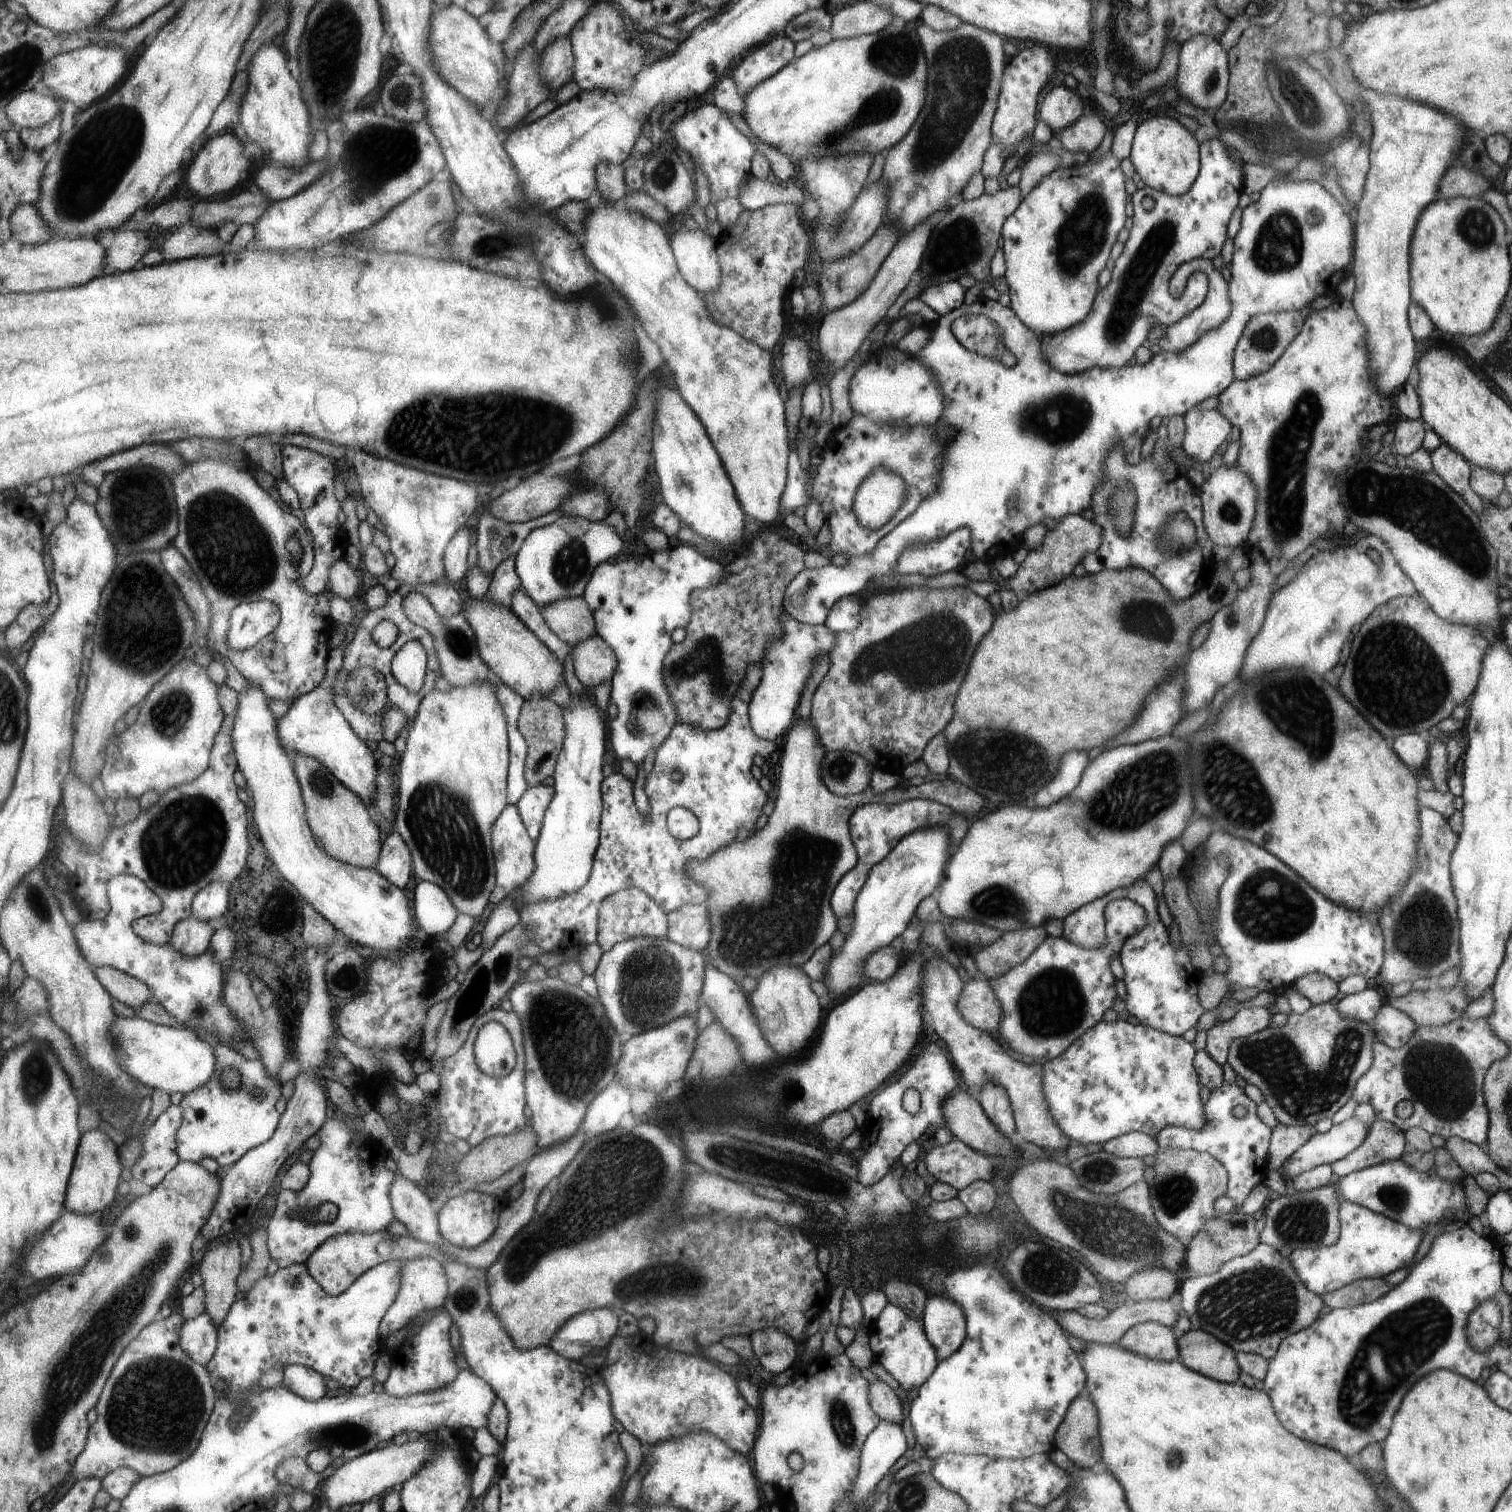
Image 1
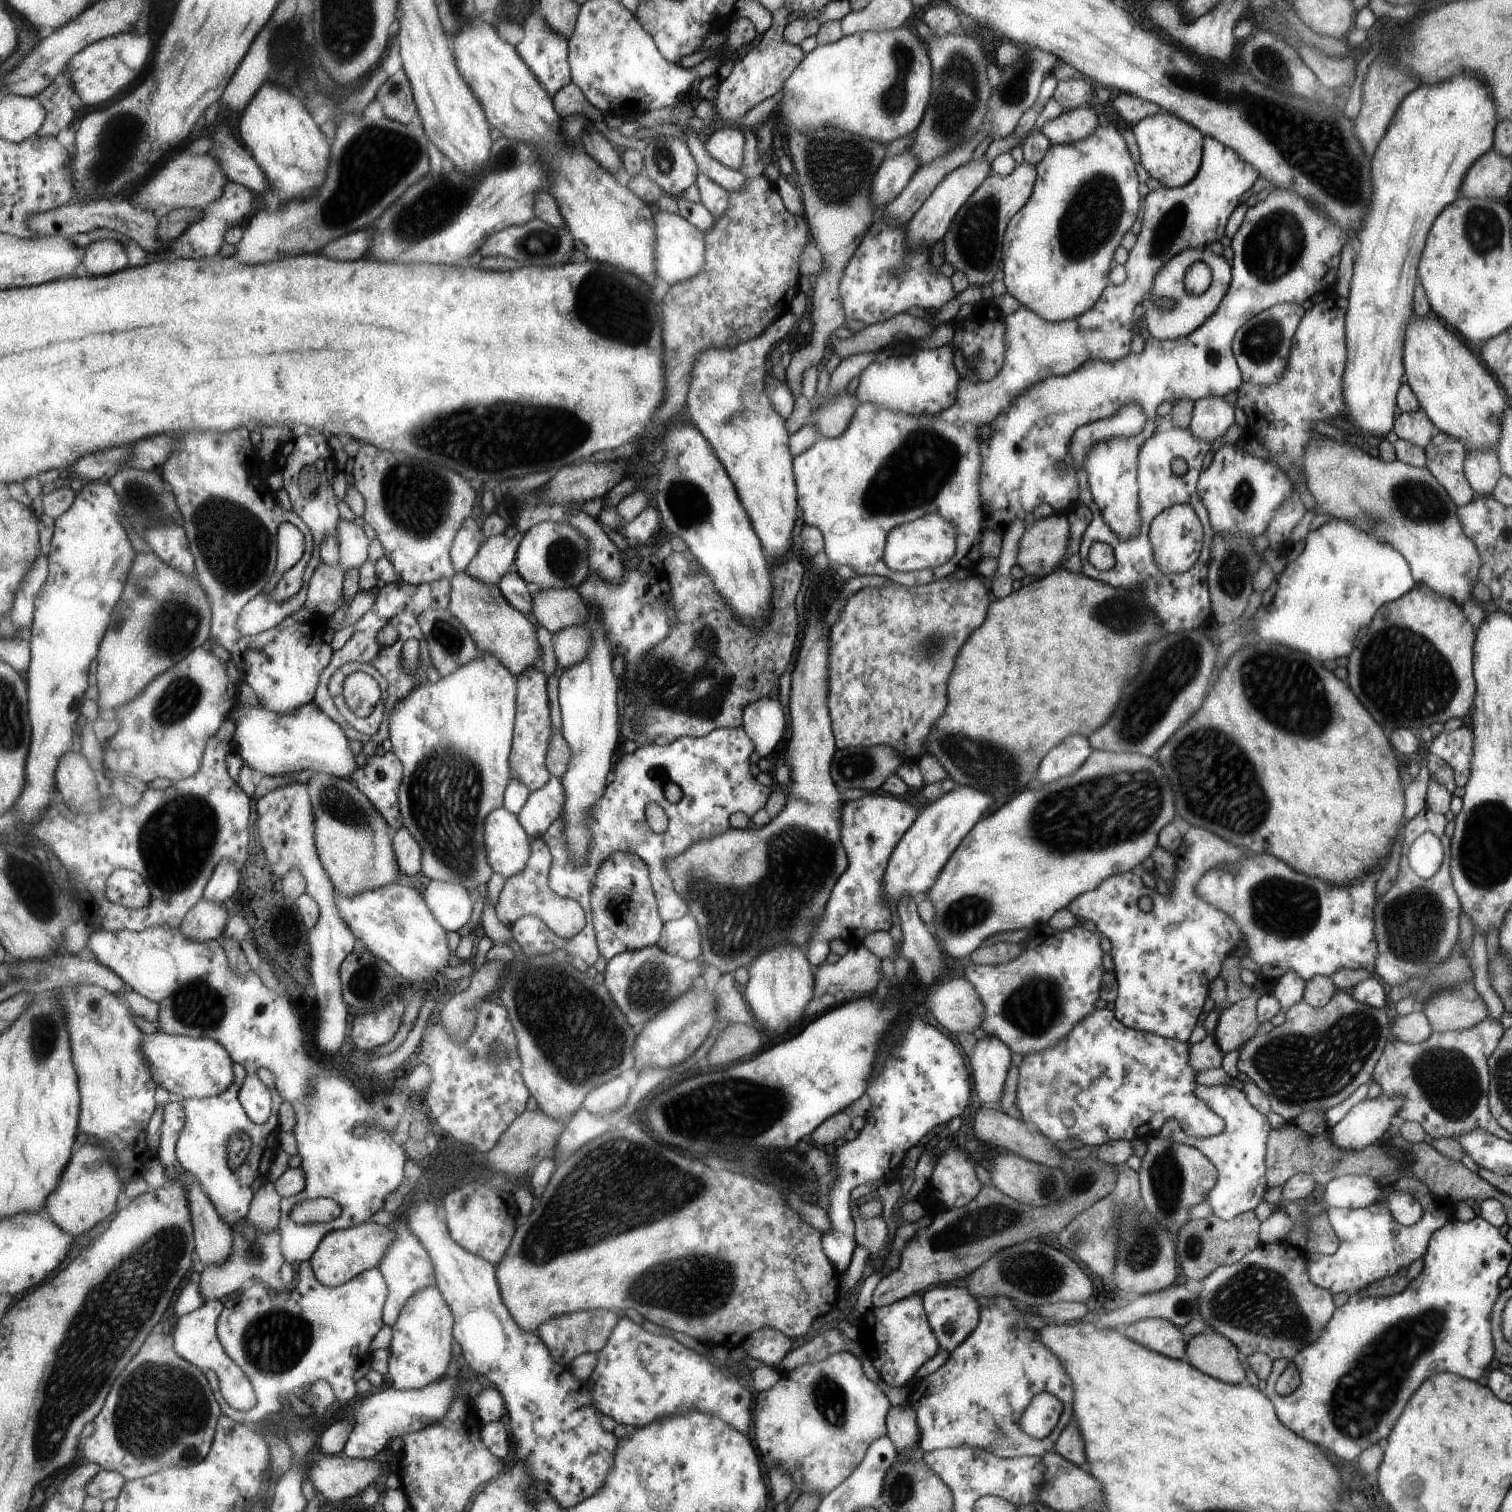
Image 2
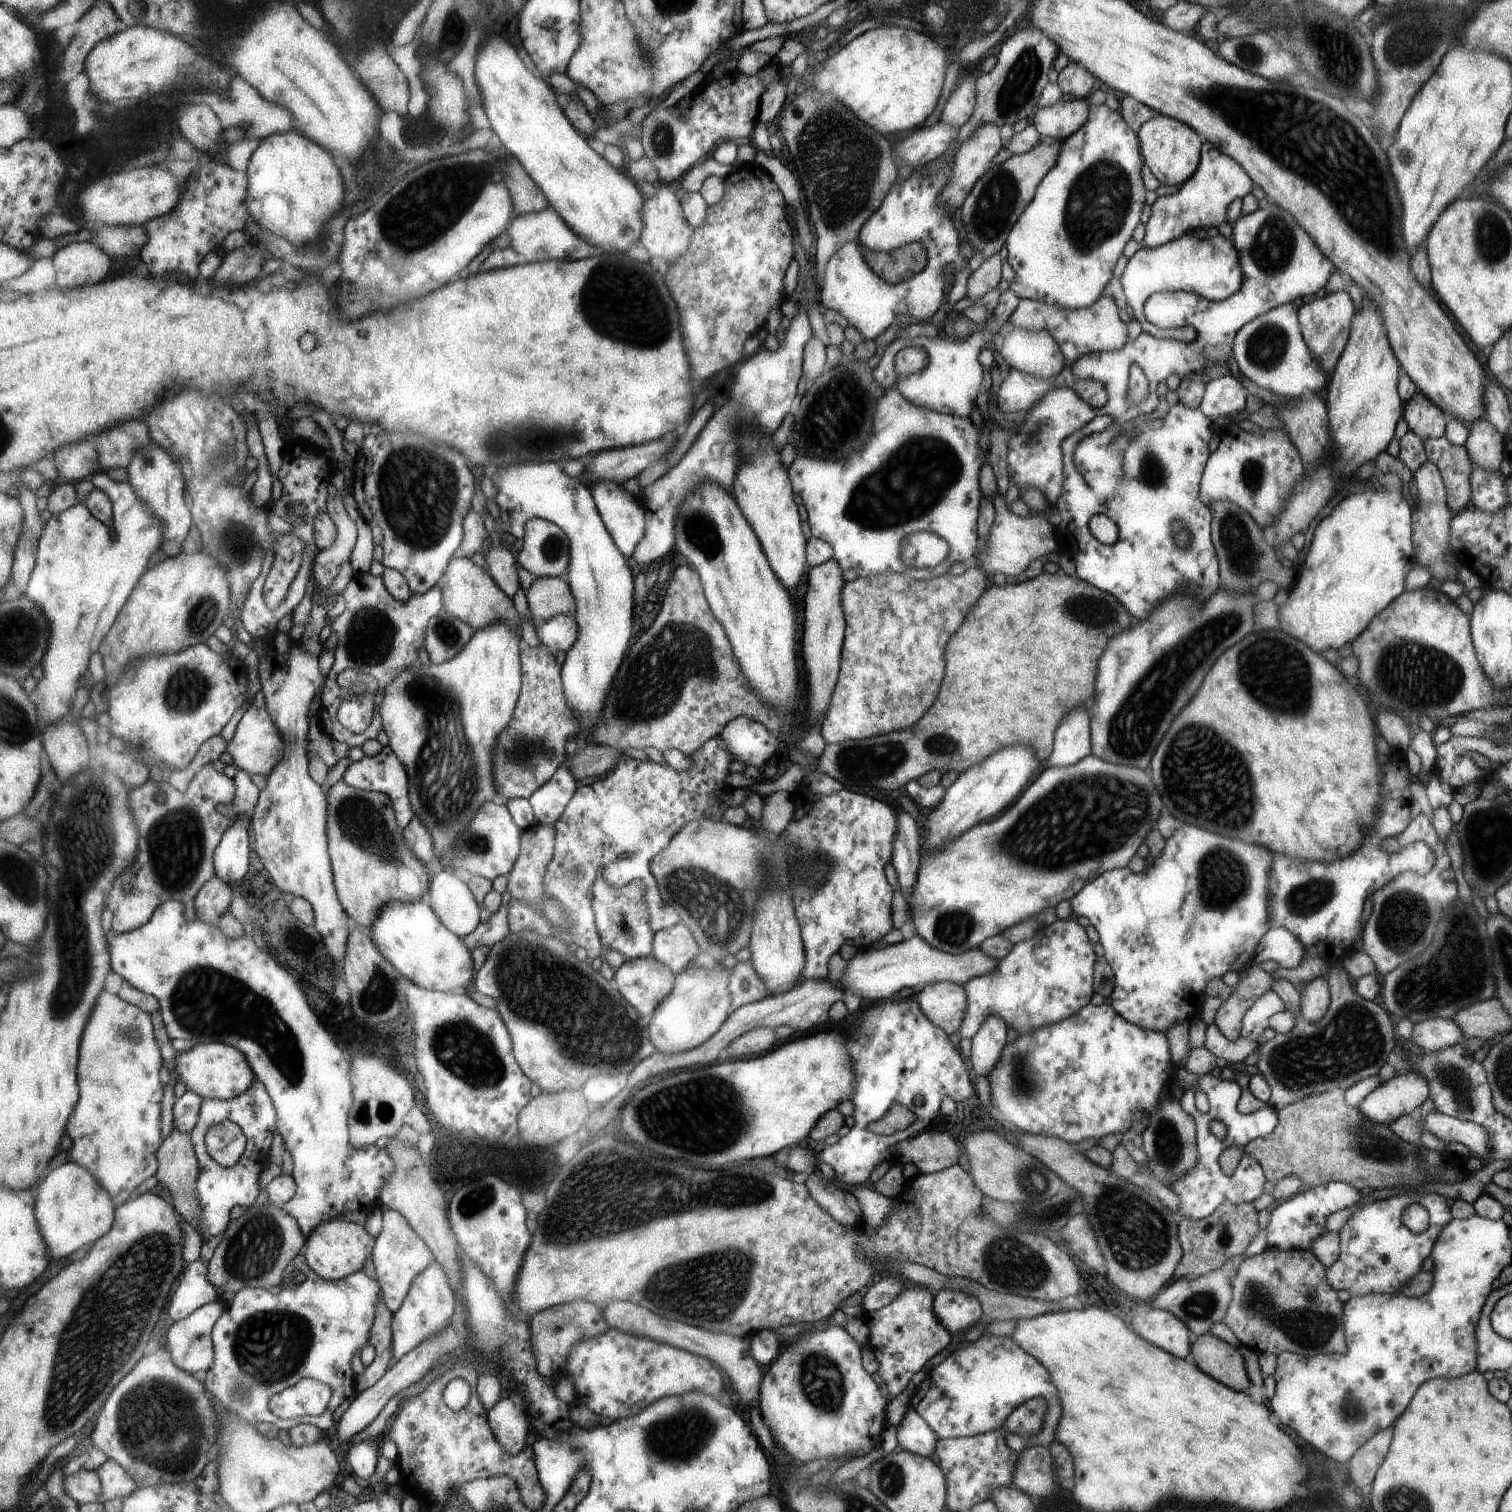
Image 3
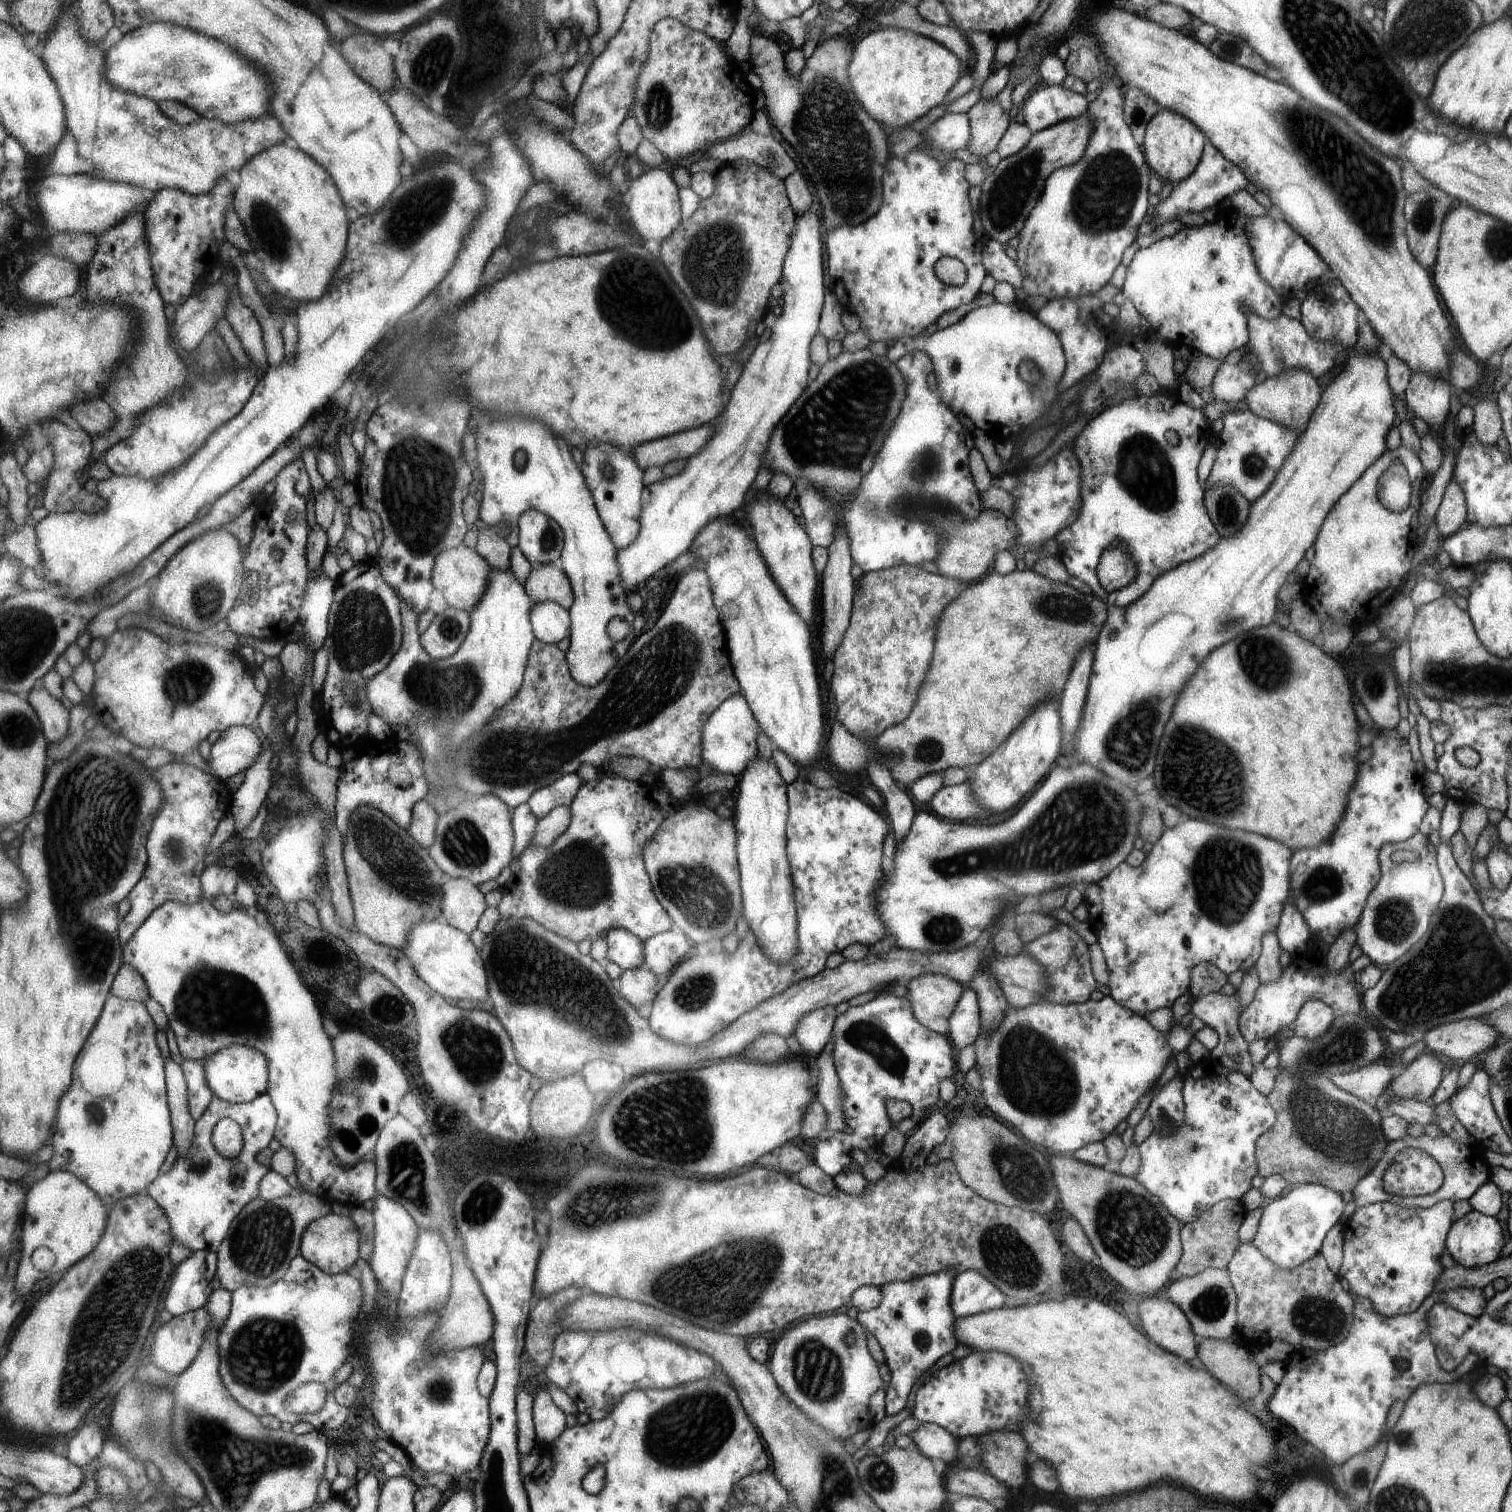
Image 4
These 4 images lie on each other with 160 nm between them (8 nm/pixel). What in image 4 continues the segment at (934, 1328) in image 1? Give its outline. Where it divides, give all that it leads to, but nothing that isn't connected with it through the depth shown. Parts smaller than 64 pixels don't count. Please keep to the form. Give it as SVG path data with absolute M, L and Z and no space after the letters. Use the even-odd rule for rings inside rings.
M974 1270L957 1273L952 1282L951 1307L955 1320L971 1317L1010 1302L1004 1293Z

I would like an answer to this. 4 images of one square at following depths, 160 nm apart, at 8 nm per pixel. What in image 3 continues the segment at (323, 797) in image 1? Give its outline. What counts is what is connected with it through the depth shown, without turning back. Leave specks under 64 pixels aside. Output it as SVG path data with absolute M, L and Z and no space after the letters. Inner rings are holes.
M345 779L338 780L328 790L328 837L329 852L334 868L336 889L340 901L348 912L353 924L358 928L369 928L379 911L389 901L421 901L430 889L429 871L433 869L420 861L399 826L393 801L381 791L364 791L349 786Z

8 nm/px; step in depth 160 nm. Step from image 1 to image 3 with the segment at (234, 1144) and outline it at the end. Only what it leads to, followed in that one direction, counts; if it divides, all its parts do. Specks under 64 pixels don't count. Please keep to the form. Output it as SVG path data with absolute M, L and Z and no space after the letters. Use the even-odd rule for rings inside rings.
M258 1078L243 1094L231 1099L205 1099L203 1101L197 1126L190 1132L190 1139L200 1162L198 1195L202 1217L200 1232L206 1239L224 1233L231 1222L231 1210L237 1205L251 1206L261 1196L261 1172L269 1162L269 1152L278 1134L278 1110L268 1093L264 1082ZM223 1121L233 1121L247 1132L248 1143L241 1160L232 1167L221 1166L212 1157L207 1144L207 1136L213 1126Z

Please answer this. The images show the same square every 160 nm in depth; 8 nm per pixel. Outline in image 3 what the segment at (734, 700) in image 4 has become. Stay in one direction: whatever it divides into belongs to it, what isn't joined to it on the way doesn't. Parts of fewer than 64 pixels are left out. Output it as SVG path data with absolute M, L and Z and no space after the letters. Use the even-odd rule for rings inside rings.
M744 716L732 718L717 737L724 740L734 761L744 762L745 766L763 766L777 744L777 738L765 725Z

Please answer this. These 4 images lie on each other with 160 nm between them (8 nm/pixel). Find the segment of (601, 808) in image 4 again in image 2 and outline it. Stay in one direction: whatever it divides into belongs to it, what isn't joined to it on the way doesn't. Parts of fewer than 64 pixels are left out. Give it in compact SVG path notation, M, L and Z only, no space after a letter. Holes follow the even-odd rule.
M739 726L715 729L704 737L673 738L668 745L643 744L634 753L625 753L616 765L613 781L607 785L604 796L592 810L590 829L593 842L586 864L579 865L572 860L564 842L566 821L562 816L543 836L553 853L550 887L560 897L575 899L583 905L586 910L585 928L567 940L555 934L543 919L525 915L510 928L514 940L525 954L529 957L557 954L569 958L572 955L578 962L593 967L602 952L598 945L592 892L596 888L600 867L613 853L635 853L648 864L665 923L689 913L690 904L674 887L673 879L665 871L666 863L684 853L692 843L725 833L730 828L728 818L733 812L743 812L750 819L759 808L763 808L763 802L772 792L749 774L749 754L753 745L752 739ZM649 802L655 802L665 810L669 818L666 831L655 833L649 828L645 818L645 806Z

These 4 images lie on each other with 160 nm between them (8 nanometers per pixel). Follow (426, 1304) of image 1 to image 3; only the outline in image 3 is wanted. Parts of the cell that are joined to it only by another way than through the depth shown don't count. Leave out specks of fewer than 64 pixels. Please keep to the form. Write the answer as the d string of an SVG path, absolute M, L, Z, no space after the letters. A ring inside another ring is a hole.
M389 1209L384 1213L384 1227L376 1238L376 1248L372 1254L382 1286L383 1297L389 1310L394 1314L404 1305L413 1281L436 1260L434 1252L413 1228L410 1220L402 1213Z

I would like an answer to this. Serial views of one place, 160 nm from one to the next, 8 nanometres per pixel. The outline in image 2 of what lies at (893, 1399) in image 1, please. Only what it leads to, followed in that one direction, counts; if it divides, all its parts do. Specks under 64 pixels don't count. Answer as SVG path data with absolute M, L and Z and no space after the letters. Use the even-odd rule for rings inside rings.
M905 1402L904 1405L890 1406L885 1415L887 1436L898 1449L909 1448L918 1441L918 1428L914 1410Z

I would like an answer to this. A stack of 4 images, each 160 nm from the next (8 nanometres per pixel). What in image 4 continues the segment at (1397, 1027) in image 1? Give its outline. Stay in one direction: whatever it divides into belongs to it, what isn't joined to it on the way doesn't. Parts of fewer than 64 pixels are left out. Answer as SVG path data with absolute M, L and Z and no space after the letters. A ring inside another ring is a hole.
M1479 1018L1461 1019L1434 1026L1427 1030L1421 1039L1424 1042L1425 1050L1460 1062L1467 1059L1472 1060L1479 1052L1489 1050L1489 1048L1495 1046L1500 1041L1495 1029L1479 1020Z

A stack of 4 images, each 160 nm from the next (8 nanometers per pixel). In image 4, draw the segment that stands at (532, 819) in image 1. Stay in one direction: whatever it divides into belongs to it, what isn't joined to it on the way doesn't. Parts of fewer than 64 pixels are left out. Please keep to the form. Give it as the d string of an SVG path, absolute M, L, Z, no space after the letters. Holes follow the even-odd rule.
M577 773L562 776L553 784L537 790L528 800L536 815L542 819L561 805L571 806L581 788L581 778Z

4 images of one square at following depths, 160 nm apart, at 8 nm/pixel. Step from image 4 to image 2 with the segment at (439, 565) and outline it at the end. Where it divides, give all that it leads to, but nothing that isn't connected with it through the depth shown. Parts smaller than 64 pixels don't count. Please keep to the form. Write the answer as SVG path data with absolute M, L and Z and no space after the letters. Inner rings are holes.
M465 571L452 578L450 608L464 622L476 640L482 655L496 656L519 678L530 667L539 664L541 658L535 624L502 594L499 585L490 585Z

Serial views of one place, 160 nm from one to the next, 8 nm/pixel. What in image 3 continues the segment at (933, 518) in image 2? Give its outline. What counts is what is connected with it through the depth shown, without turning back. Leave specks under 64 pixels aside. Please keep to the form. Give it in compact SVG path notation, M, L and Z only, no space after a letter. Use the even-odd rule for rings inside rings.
M915 531L900 542L900 558L905 566L933 568L948 556L950 546L933 531Z

